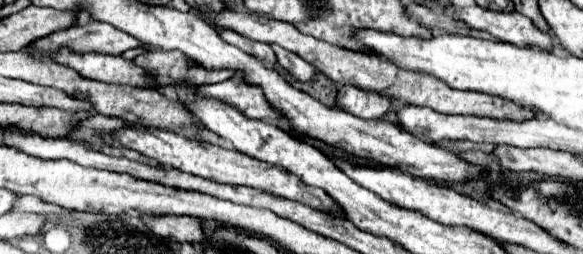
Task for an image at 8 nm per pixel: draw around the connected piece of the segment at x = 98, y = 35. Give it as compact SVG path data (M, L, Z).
M89 22L89 26L79 26L40 38L30 44L31 50L56 52L57 48L68 47L74 52L85 54L95 50L99 54L123 54L125 50L143 46L131 34L125 34L105 22Z

